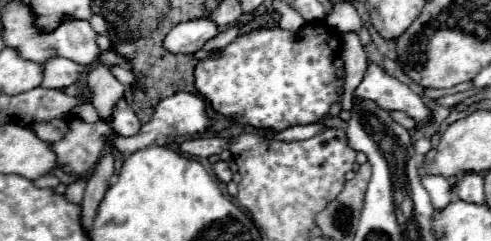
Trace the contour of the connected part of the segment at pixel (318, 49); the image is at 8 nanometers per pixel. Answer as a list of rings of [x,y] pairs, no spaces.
[[[323,20],[307,22],[295,34],[281,28],[263,28],[237,36],[221,52],[219,60],[201,60],[195,68],[195,86],[217,112],[237,116],[239,124],[251,124],[265,130],[285,130],[297,124],[311,124],[329,112],[329,106],[337,102],[337,86],[343,86],[343,80],[335,78],[333,68],[333,58],[335,52],[339,52],[339,44],[339,32],[327,26]]]

